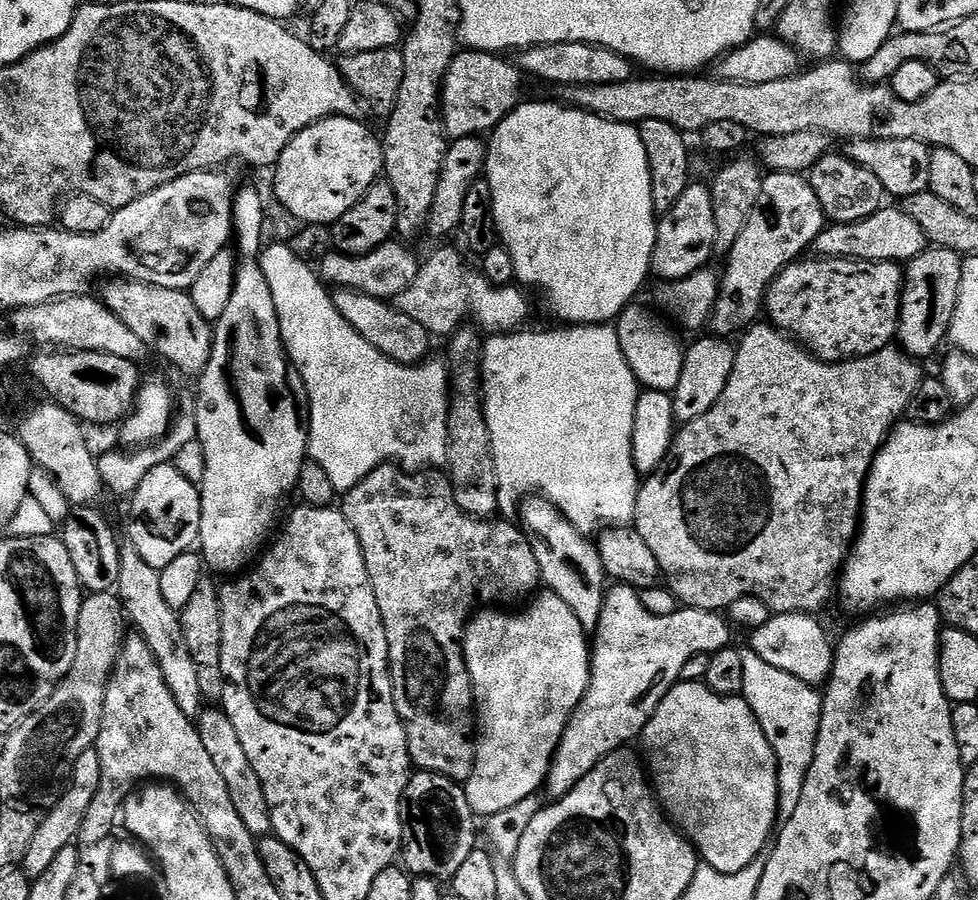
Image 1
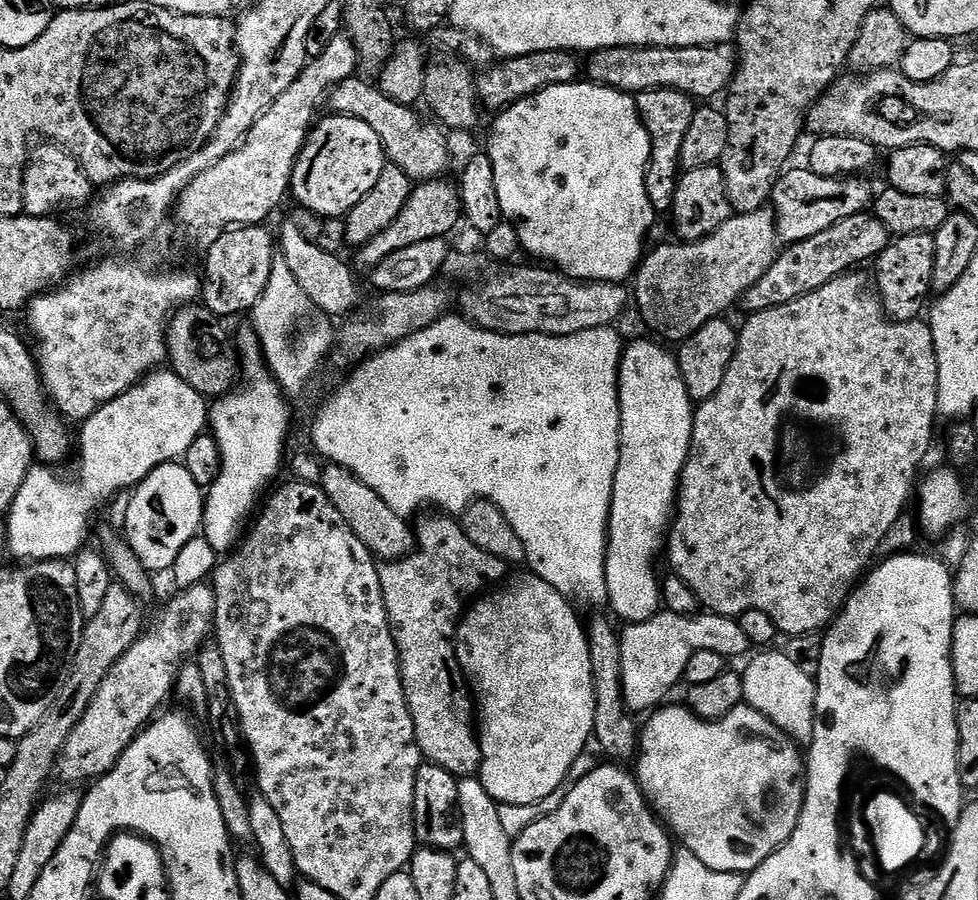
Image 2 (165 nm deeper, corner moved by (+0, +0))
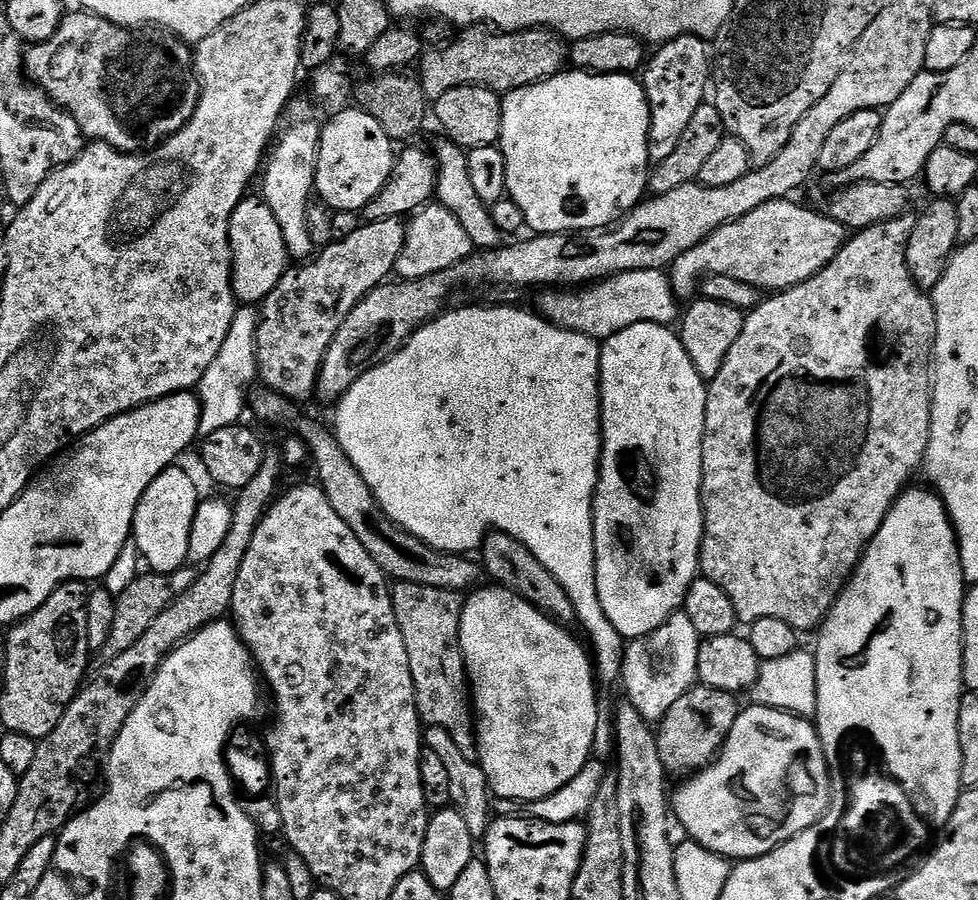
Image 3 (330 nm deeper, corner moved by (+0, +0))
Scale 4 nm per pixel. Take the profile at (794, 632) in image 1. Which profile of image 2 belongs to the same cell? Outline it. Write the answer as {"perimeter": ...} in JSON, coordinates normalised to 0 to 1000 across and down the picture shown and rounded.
{"perimeter":[[[679,678],[655,693],[642,693],[639,699],[634,702],[636,762],[638,779],[642,790],[647,793],[655,793],[654,791],[658,790],[662,792],[678,783],[679,772],[691,759],[699,756],[701,736],[706,736],[706,731],[710,731],[714,722],[730,722],[730,727],[738,727],[742,731],[761,728],[764,730],[767,724],[767,717],[756,688],[746,684],[694,684]]]}

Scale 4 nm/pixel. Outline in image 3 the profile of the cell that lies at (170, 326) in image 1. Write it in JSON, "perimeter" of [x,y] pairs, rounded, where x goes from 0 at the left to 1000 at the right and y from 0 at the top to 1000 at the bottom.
{"perimeter":[[[269,429],[263,432],[263,436],[256,440],[259,460],[270,471],[287,471],[288,474],[296,476],[296,481],[310,489],[317,503],[318,517],[323,518],[322,532],[330,542],[337,562],[342,562],[346,576],[350,576],[350,580],[354,580],[354,584],[362,589],[362,598],[366,598],[366,602],[374,607],[374,616],[378,616],[378,620],[387,624],[394,640],[411,649],[430,649],[471,660],[486,654],[492,648],[493,631],[488,623],[486,627],[483,620],[474,616],[447,613],[439,604],[423,598],[423,593],[413,587],[406,587],[405,581],[389,566],[378,540],[374,540],[370,527],[366,527],[362,513],[358,513],[354,500],[350,500],[343,479],[336,472],[334,476],[333,472],[310,462],[307,459],[308,450],[304,446],[294,444],[288,438]]]}

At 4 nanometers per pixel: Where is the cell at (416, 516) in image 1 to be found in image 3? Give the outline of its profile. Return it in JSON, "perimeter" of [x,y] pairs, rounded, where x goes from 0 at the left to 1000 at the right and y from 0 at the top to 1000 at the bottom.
{"perimeter":[[[406,648],[401,653],[401,672],[407,687],[407,700],[411,700],[411,713],[415,713],[415,731],[419,731],[419,749],[423,753],[425,788],[437,808],[450,807],[456,811],[465,828],[476,842],[486,846],[487,811],[485,808],[485,783],[481,777],[479,746],[474,743],[474,723],[470,717],[470,678],[472,662],[468,658],[457,658],[430,649]]]}

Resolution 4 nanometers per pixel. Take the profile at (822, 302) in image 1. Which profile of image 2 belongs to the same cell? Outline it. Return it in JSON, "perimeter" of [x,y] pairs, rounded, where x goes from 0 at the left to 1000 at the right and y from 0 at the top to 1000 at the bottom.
{"perimeter":[[[944,258],[943,260],[930,260],[929,262],[917,262],[908,272],[908,277],[896,286],[896,311],[894,307],[894,320],[904,339],[905,347],[914,356],[939,356],[946,350],[950,341],[949,324],[954,323],[953,310],[955,309],[955,278],[957,277],[956,261]]]}

